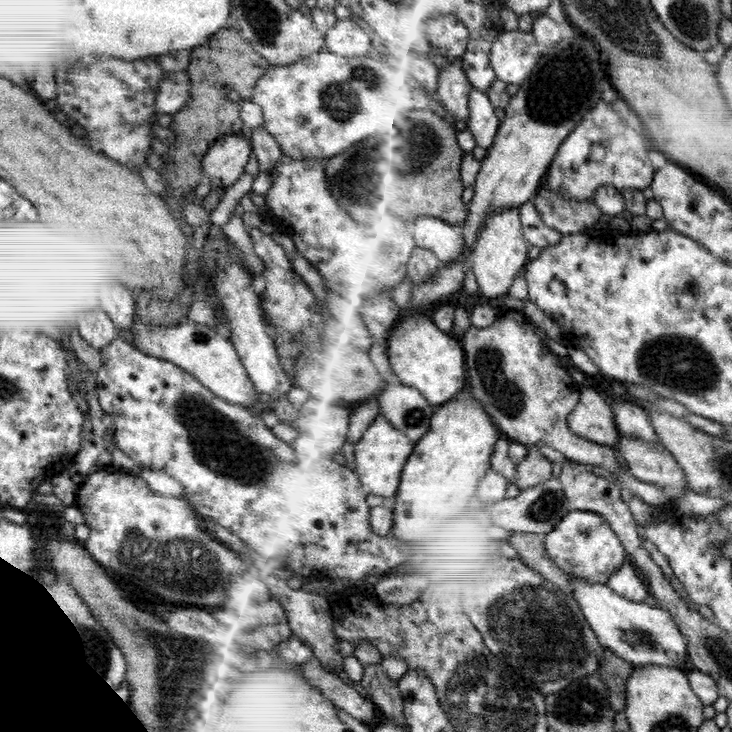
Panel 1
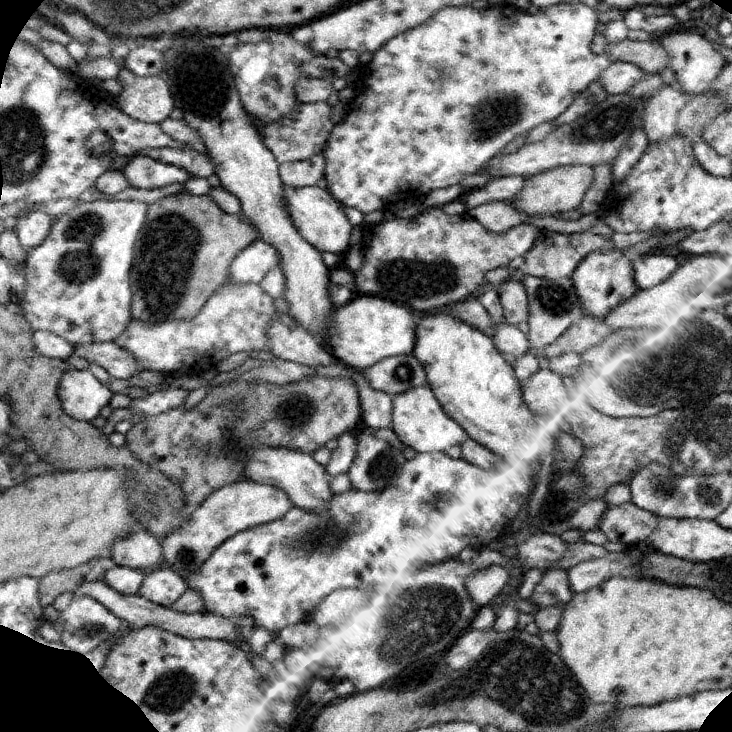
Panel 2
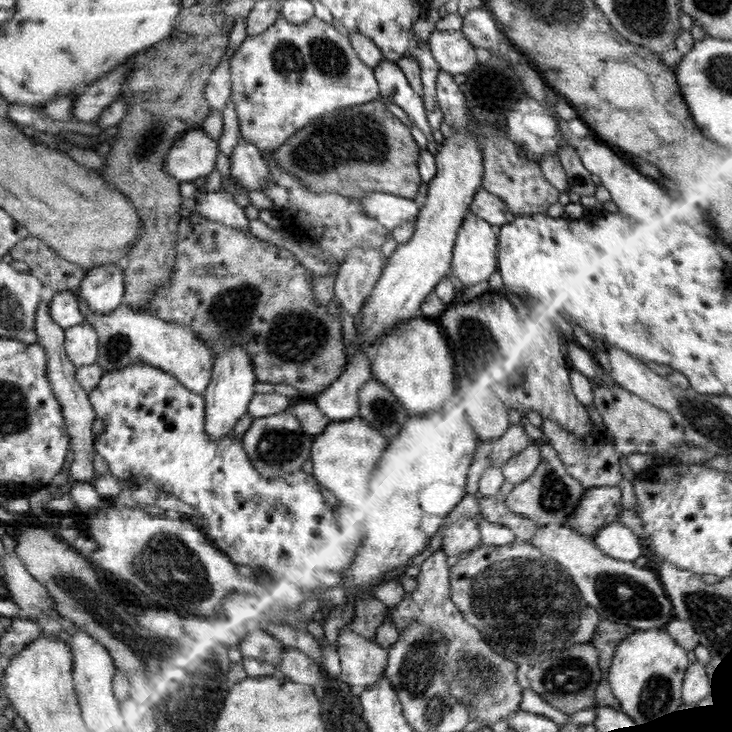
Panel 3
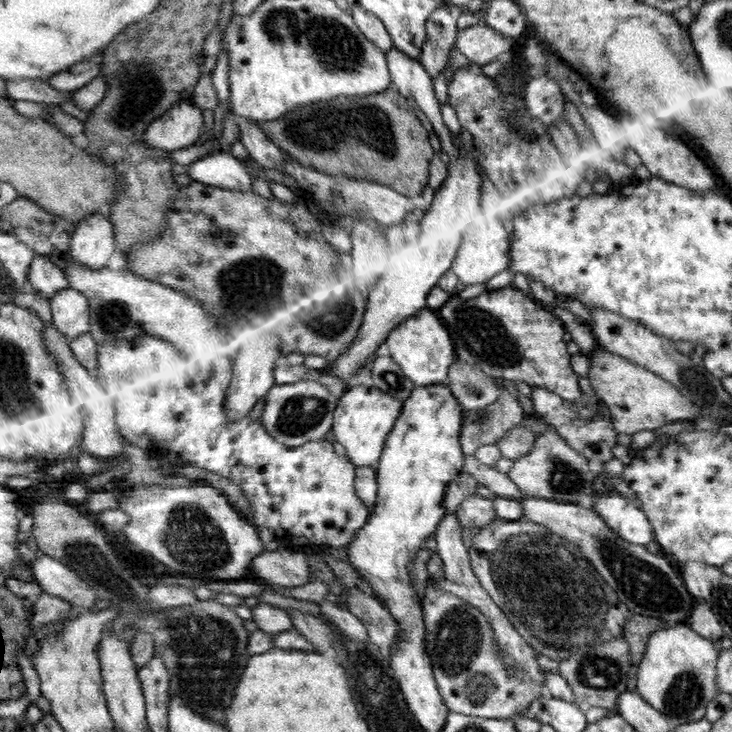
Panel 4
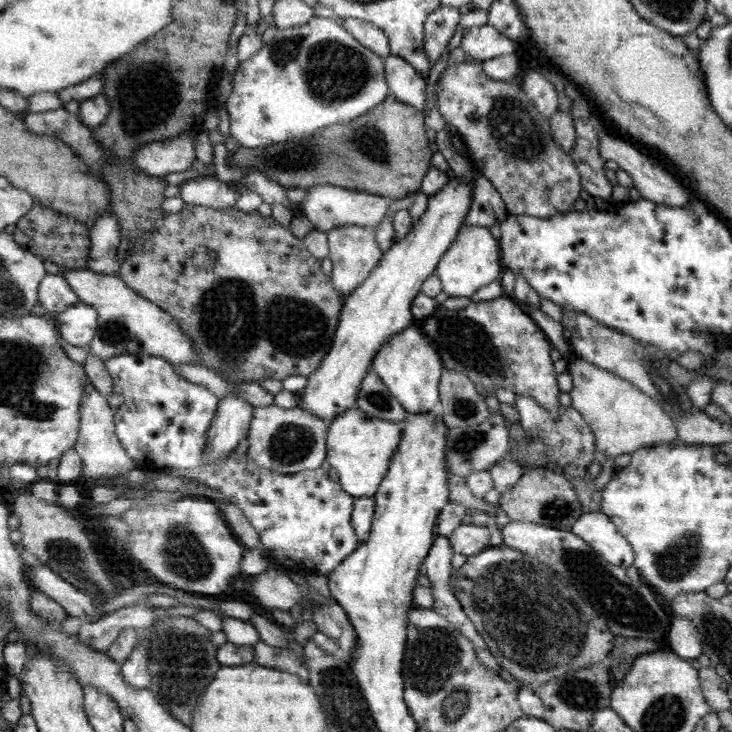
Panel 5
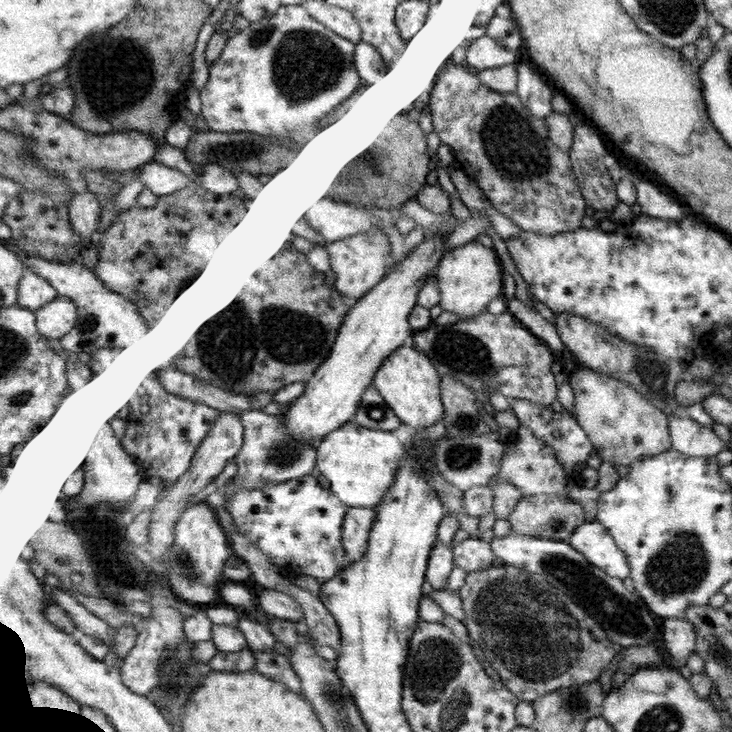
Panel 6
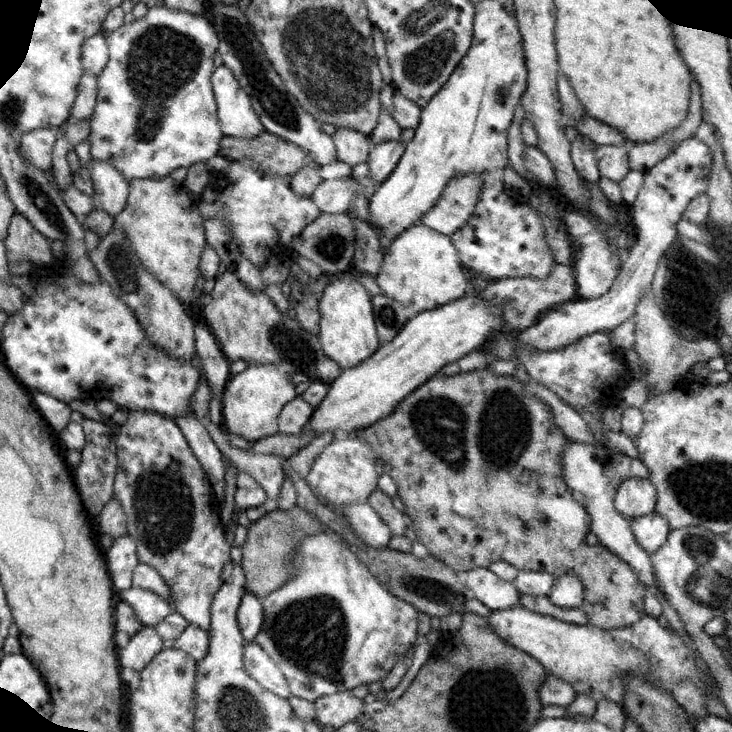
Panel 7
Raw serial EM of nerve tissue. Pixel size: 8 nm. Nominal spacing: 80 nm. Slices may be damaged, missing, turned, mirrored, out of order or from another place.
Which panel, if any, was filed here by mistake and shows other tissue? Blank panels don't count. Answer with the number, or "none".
none

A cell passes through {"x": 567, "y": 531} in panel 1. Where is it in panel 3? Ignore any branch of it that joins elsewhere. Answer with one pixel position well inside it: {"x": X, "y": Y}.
{"x": 596, "y": 510}

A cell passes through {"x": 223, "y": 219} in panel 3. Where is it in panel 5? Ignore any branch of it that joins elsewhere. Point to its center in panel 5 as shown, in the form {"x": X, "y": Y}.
{"x": 210, "y": 192}

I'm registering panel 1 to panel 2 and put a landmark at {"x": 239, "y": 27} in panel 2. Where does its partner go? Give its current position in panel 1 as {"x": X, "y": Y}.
{"x": 624, "y": 98}

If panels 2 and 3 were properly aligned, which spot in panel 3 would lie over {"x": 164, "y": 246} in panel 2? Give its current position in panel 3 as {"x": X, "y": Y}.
{"x": 356, "y": 131}

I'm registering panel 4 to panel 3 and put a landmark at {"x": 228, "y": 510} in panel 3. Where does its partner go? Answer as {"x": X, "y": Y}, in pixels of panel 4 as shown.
{"x": 248, "y": 474}

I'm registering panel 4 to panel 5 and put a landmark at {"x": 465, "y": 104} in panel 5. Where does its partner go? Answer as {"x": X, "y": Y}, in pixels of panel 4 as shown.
{"x": 465, "y": 105}

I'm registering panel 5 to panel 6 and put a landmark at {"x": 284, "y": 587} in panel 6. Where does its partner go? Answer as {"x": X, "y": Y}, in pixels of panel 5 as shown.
{"x": 290, "y": 579}

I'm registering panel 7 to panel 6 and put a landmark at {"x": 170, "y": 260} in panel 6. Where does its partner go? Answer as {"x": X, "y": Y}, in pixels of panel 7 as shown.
{"x": 508, "y": 506}

